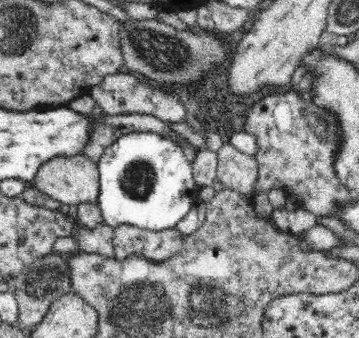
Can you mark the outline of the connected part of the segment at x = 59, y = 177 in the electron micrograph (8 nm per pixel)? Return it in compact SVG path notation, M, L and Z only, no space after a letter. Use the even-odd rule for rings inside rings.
M85 154L57 155L41 163L32 182L41 192L65 205L79 205L85 202L97 202L99 196L100 178L96 162L91 161Z

